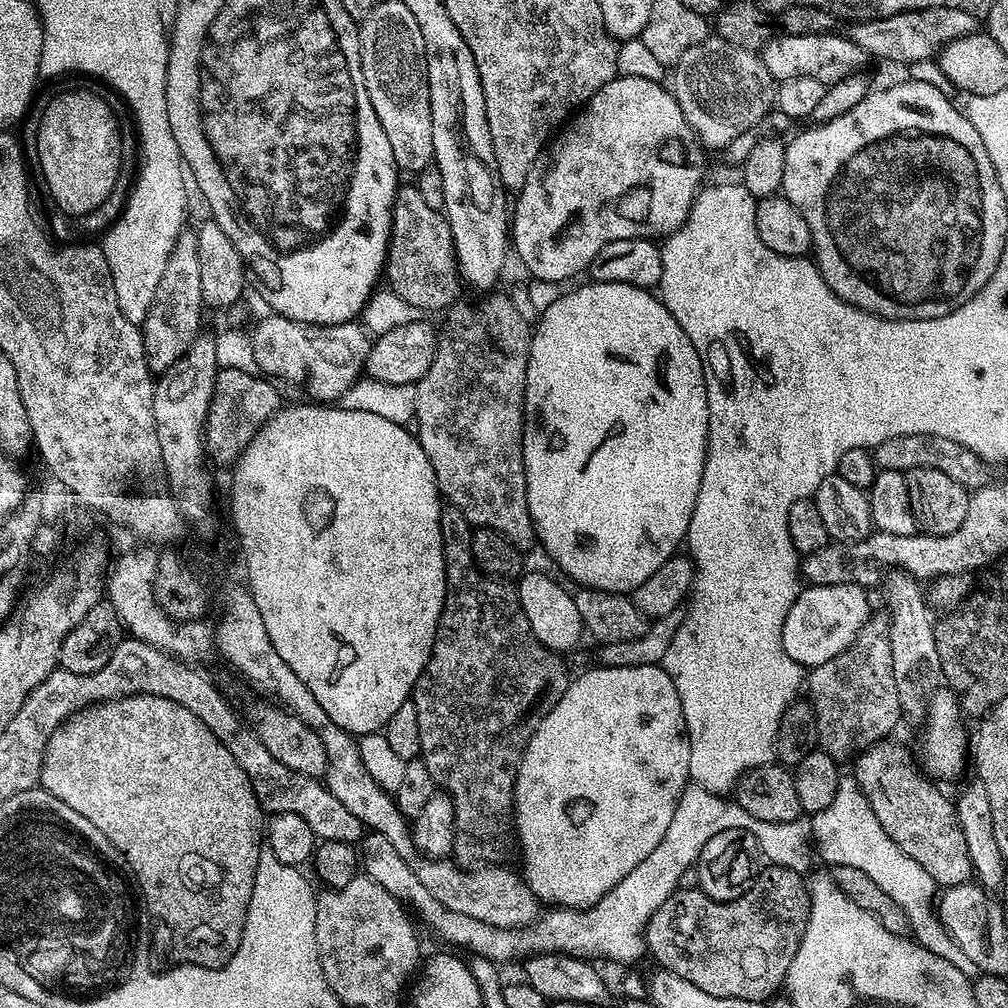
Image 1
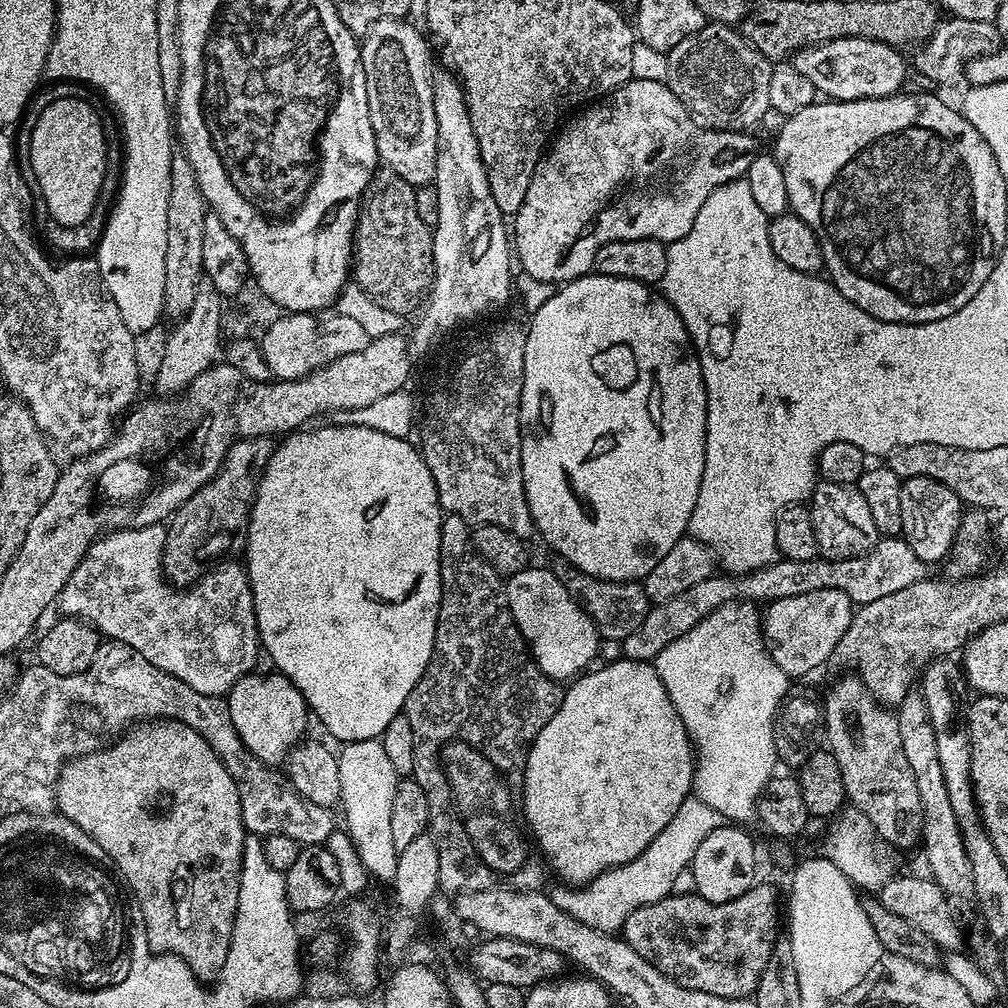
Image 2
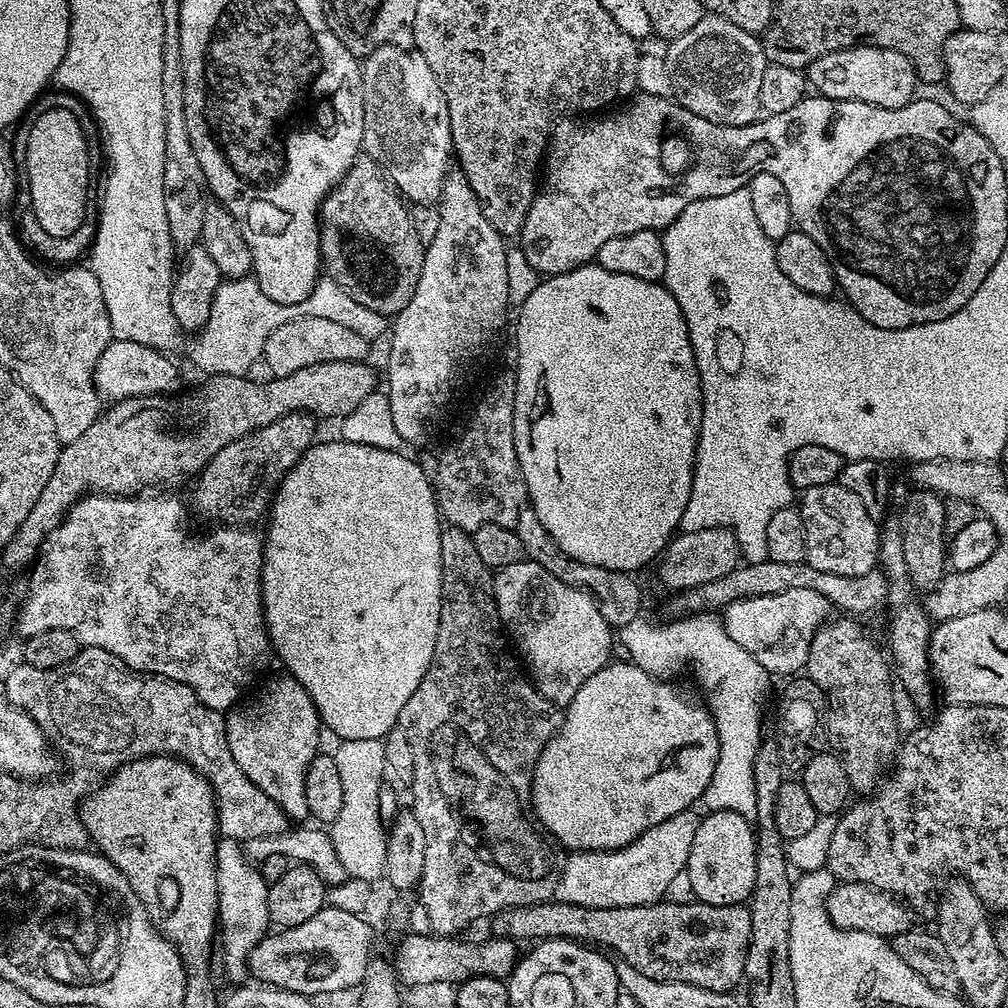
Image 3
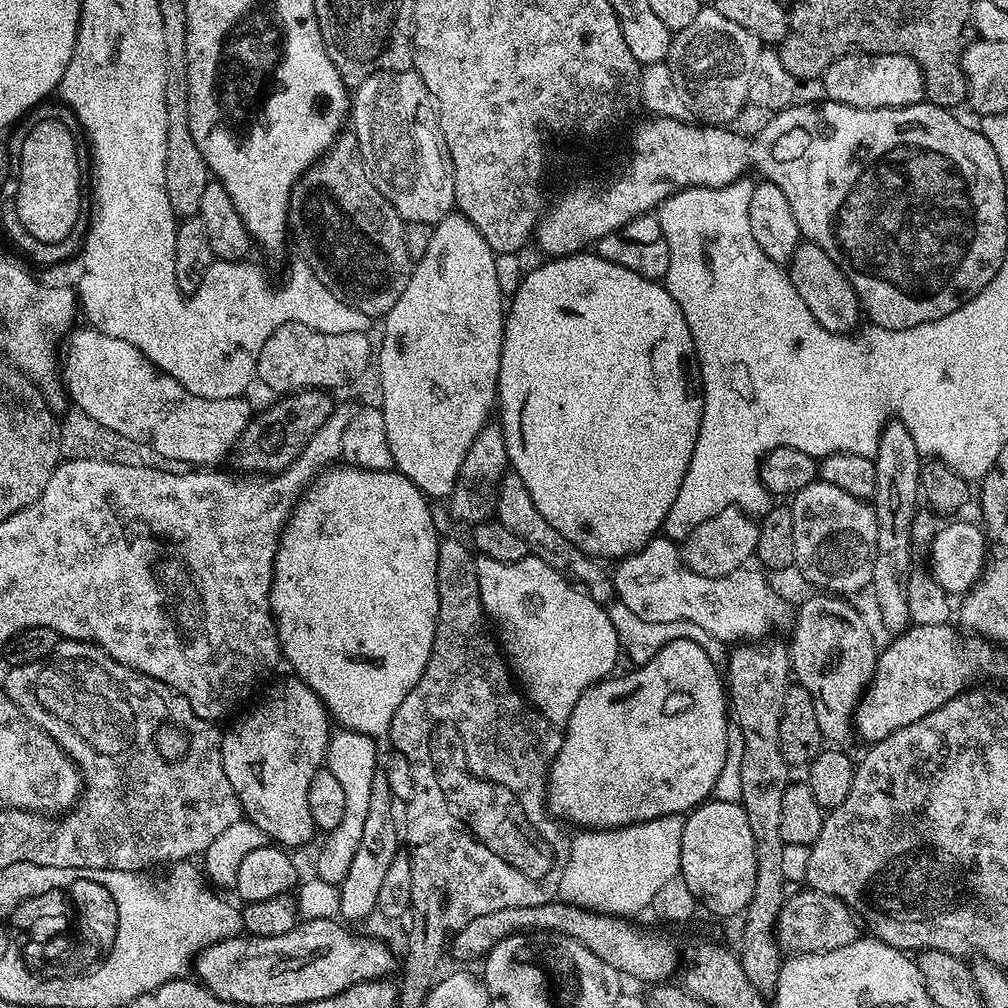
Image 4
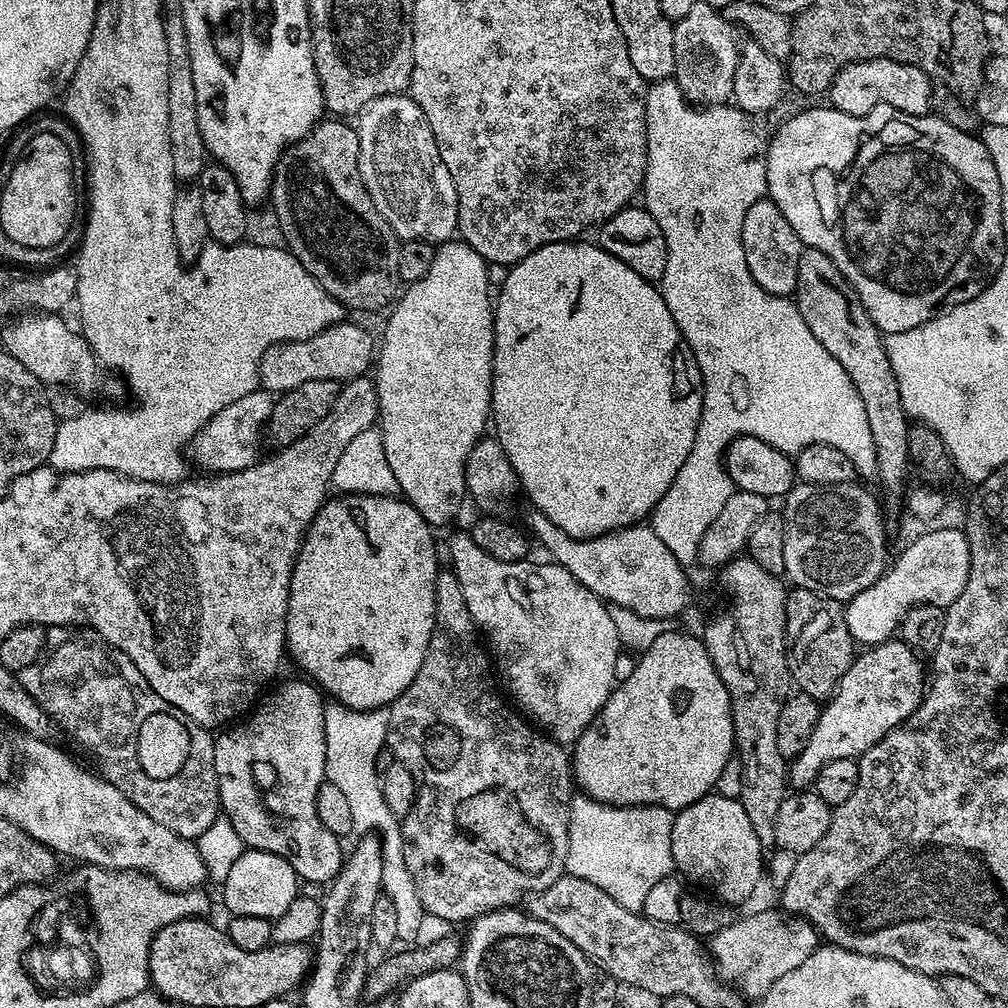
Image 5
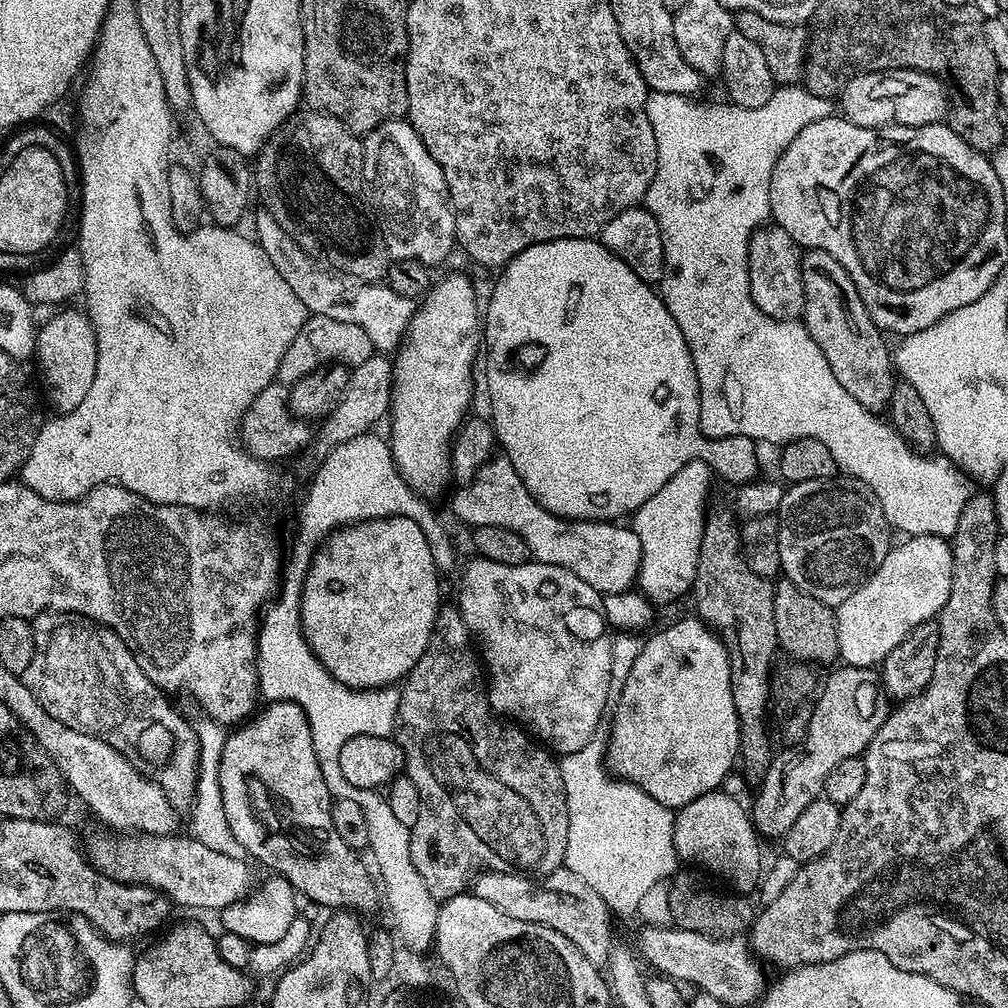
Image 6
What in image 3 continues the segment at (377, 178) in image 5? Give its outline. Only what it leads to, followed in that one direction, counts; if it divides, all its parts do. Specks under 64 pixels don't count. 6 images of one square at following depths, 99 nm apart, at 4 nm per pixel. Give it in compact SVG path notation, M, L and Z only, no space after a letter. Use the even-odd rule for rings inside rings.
M382 44L370 55L363 57L364 77L364 143L363 151L384 169L387 179L405 201L412 204L436 204L444 178L450 171L448 156L453 155L450 118L446 98L434 78L434 70L426 66L426 58L415 50L398 44Z

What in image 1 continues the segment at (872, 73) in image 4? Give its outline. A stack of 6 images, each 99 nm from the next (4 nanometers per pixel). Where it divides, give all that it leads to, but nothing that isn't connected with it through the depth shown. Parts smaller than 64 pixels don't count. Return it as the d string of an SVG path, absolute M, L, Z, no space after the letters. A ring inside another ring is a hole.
M832 32L818 34L794 34L785 36L777 34L769 40L762 50L762 59L766 70L773 81L779 82L786 78L818 78L826 86L842 82L848 76L857 75L860 67L870 60L868 53L863 52L847 35L836 36Z

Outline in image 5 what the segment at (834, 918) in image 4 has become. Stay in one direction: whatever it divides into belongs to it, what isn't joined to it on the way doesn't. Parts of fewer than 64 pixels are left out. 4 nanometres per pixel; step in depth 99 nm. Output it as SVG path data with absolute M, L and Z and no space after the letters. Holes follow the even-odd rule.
M779 911L776 912L760 912L757 916L733 919L726 930L710 940L710 956L721 981L735 988L741 997L748 999L749 996L753 1002L765 996L778 978L790 974L790 970L798 970L798 966L802 966L802 962L806 962L818 947L818 933L808 921L799 918L787 920Z

